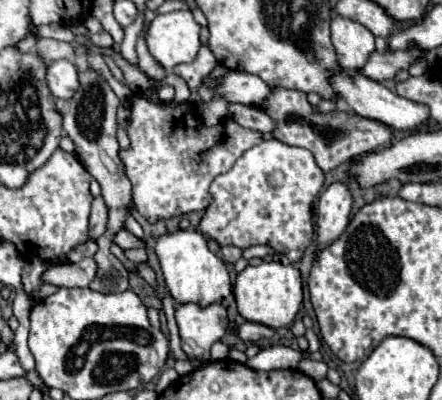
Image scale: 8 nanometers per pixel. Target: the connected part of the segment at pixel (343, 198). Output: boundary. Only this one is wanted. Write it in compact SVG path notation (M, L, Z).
M336 182L330 184L318 198L316 206L316 258L318 254L328 248L334 240L342 236L350 222L350 208L352 208L352 194L350 190Z

